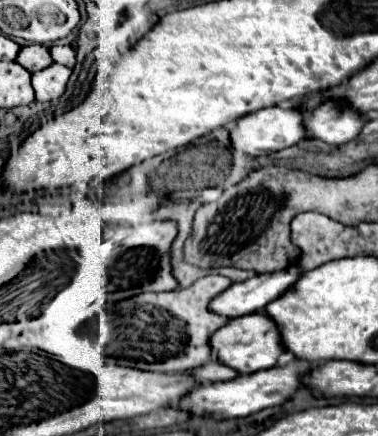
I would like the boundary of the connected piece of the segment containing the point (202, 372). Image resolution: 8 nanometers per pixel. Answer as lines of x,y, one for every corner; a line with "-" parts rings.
207,363
205,367
197,367
193,369
195,375
199,375
199,385
203,383
215,383
215,381
229,381
237,377
237,371
223,365
223,363

